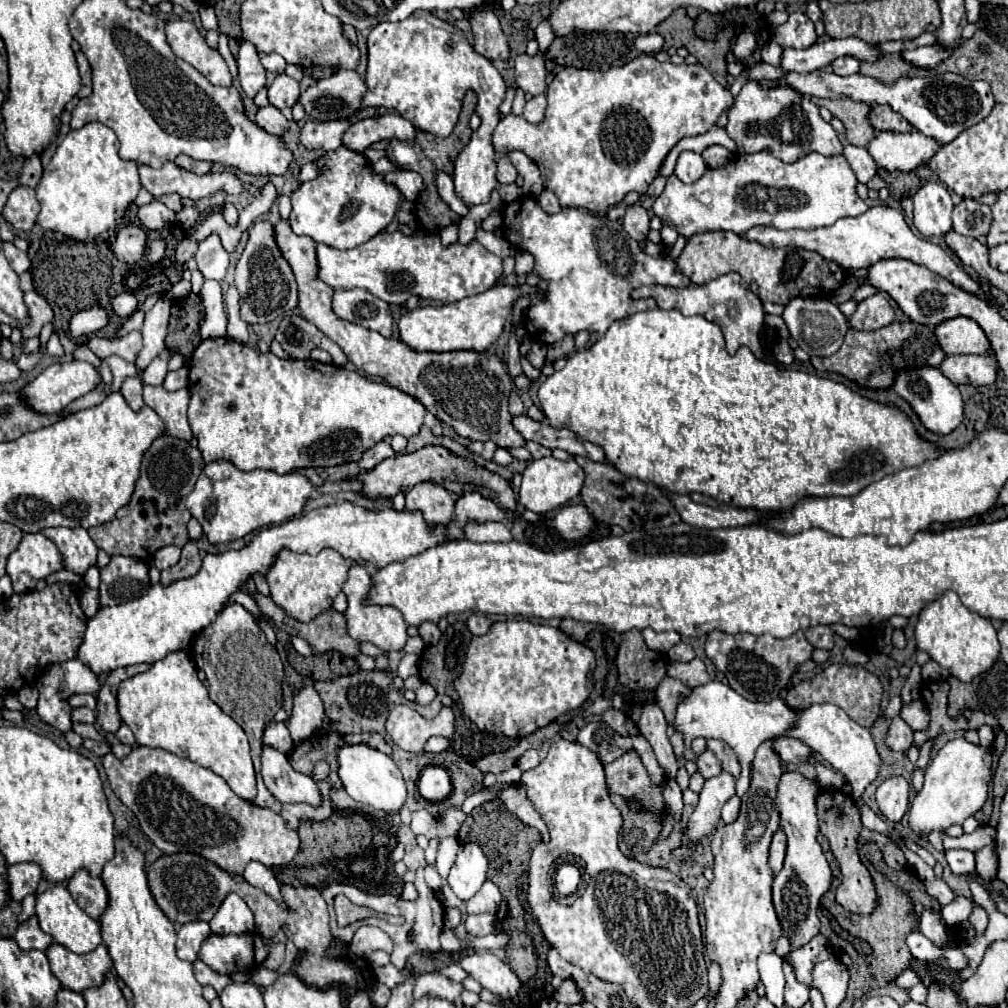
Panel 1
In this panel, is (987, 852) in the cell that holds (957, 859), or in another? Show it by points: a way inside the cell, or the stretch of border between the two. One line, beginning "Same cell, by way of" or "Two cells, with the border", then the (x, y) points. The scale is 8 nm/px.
Two cells, with the border (972, 851), (975, 858), (976, 872), (985, 881), (991, 883)

